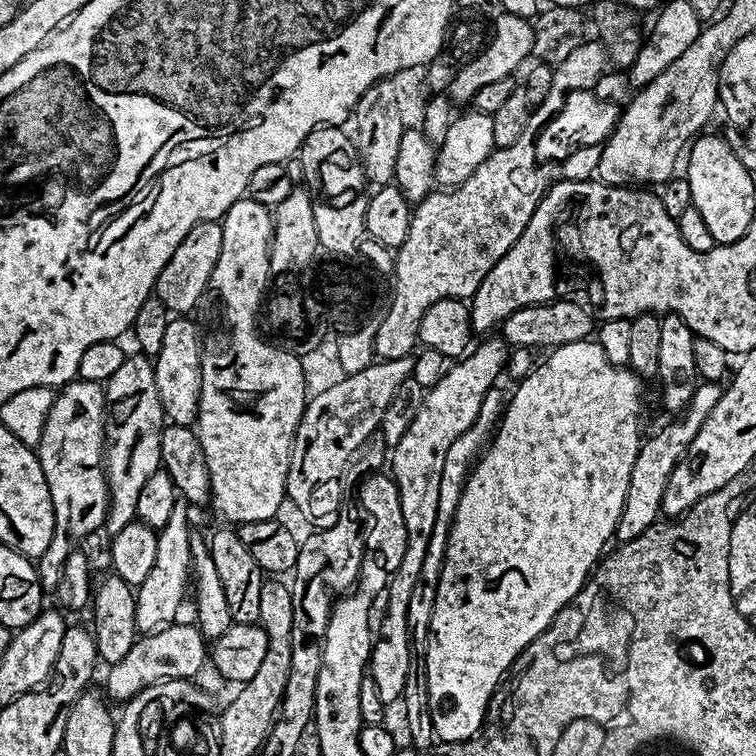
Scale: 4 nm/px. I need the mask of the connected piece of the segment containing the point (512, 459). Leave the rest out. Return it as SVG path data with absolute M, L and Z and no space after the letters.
M592 338L564 344L561 348L551 349L545 356L548 357L541 364L539 361L532 371L515 385L516 393L507 401L502 419L490 443L483 449L482 455L468 473L462 498L458 498L458 508L448 531L444 565L442 574L438 578L438 590L430 618L432 633L428 636L428 652L424 655L424 672L428 676L428 704L432 709L438 710L432 717L432 731L437 741L445 740L445 745L448 746L468 742L483 729L490 712L488 703L491 702L492 695L495 694L496 687L504 676L504 671L508 667L511 669L517 663L525 646L534 642L538 634L545 632L550 622L570 601L575 600L576 595L583 588L584 581L595 569L602 553L613 539L616 523L622 514L622 502L626 498L626 486L630 486L630 470L634 470L634 458L638 458L638 450L642 443L642 435L640 436L642 380L631 368L610 363L606 354L602 354L602 346Z

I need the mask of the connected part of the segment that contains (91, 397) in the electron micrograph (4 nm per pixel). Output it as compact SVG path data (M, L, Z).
M79 378L56 392L54 406L46 414L38 455L46 486L50 486L50 502L54 502L54 538L35 561L40 584L46 590L60 586L62 570L69 554L83 536L100 532L108 513L108 479L104 476L104 421L106 405L104 384Z

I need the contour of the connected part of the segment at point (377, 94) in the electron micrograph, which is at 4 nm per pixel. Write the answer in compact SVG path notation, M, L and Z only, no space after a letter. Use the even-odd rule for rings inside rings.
M391 78L372 84L356 103L354 143L364 167L364 178L372 186L388 186L393 183L398 166L398 149L402 147L402 134L406 130L398 107L396 87Z

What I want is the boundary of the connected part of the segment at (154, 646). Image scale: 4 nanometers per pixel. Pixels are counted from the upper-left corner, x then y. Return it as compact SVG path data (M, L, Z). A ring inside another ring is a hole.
M180 623L166 624L151 634L141 635L130 646L126 658L122 658L122 662L113 664L107 669L106 696L109 701L127 702L144 688L156 686L159 680L164 680L167 676L172 680L184 682L197 674L199 668L206 662L206 638L195 623Z

